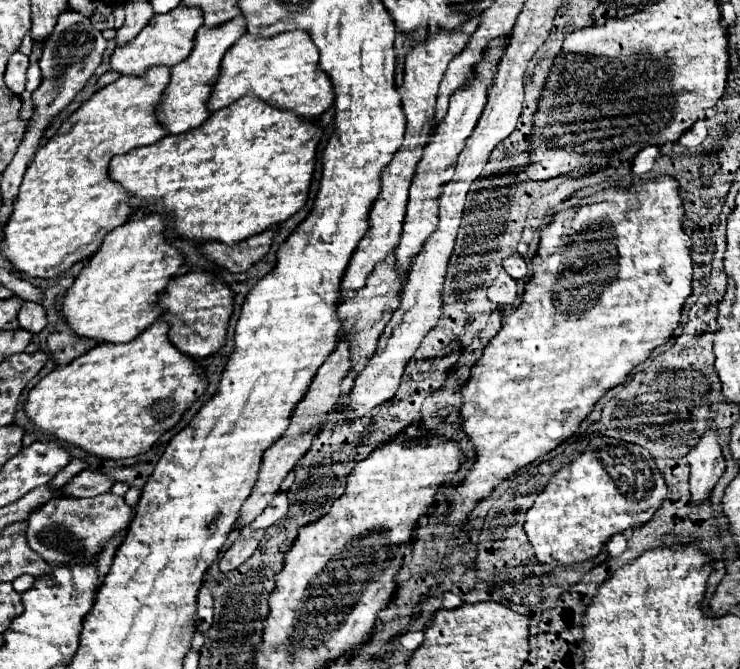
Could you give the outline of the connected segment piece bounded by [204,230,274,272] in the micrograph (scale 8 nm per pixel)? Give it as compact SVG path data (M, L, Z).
M266 230L244 242L238 242L234 248L224 246L220 242L210 242L204 246L204 254L228 272L244 272L268 254L272 240L274 240L274 232Z

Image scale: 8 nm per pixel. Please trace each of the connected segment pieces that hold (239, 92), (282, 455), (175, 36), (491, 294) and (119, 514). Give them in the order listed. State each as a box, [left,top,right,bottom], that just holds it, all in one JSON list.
[[208,30,334,118],[238,340,354,526],[110,4,202,76],[488,272,518,306],[26,492,134,566]]

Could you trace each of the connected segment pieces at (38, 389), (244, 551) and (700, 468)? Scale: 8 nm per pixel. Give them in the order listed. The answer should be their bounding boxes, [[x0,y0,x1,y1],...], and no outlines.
[[26,318,208,460],[220,538,258,574],[686,428,724,506]]

